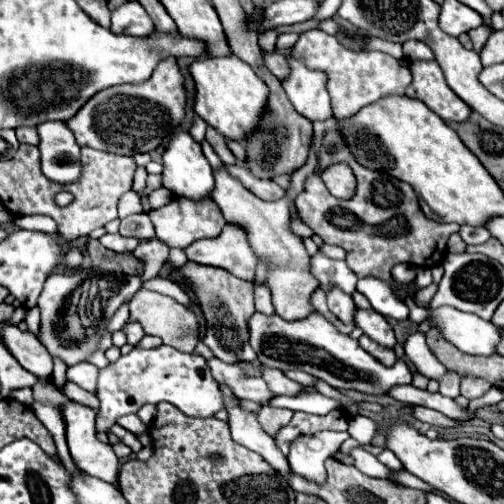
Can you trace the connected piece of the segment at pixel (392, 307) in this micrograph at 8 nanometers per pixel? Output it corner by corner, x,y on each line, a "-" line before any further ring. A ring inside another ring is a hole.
367,277
358,280
356,290
361,292
369,300
372,308
383,316
395,320
409,318
409,308
403,300
397,298
395,286
379,282
378,278

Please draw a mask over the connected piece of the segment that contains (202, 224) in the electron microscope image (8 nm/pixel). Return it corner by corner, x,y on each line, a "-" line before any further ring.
173,196
167,206
159,210
151,210
149,216
155,226
155,238
165,242
169,248
187,248
195,240
215,238
221,234
225,226
225,218
221,216
221,210
217,210
217,204
211,198
209,200
185,200
181,196

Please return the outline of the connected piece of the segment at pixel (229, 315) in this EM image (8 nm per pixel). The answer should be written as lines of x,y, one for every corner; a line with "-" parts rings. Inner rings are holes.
187,262
181,268
181,276
197,288
193,292
199,300
199,308
205,316
207,330
203,344
213,352
215,358
225,360
227,364
239,364
239,362
255,362
257,354
253,352
249,344
249,316
253,316
253,284
235,278
223,268
213,268
213,266
201,266

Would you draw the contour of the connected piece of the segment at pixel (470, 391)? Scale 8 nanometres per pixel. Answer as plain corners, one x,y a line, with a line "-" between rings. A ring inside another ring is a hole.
473,376
461,378
461,394
465,398
469,398
469,400
483,396
489,388
491,388
491,384
485,382
485,380
481,380
481,378
473,378

